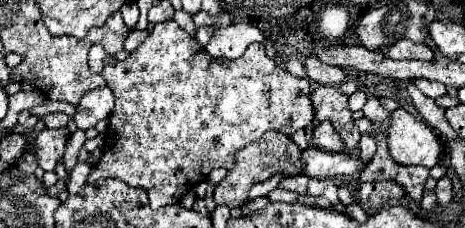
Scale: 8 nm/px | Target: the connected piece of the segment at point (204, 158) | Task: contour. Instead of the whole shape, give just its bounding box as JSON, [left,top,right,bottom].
[90,20,314,210]

